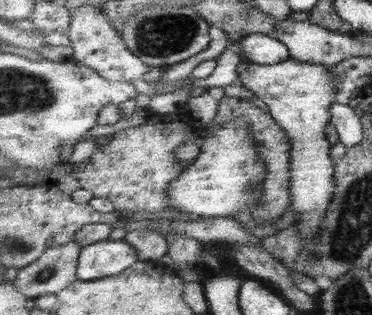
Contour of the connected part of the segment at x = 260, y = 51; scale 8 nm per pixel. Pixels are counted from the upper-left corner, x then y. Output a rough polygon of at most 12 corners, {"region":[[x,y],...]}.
{"region":[[252,33],[236,44],[256,64],[292,58],[283,42]]}

